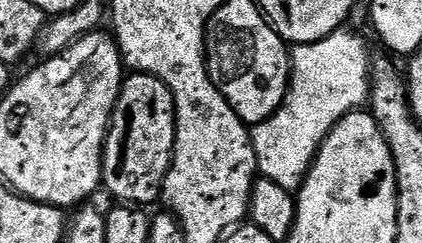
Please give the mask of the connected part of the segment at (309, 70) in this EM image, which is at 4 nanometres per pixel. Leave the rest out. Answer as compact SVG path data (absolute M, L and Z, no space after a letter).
M339 29L333 31L328 37L324 37L315 43L299 43L292 51L292 70L290 72L290 88L286 91L286 99L280 105L280 109L270 119L265 119L262 123L257 124L253 128L252 138L254 141L254 152L258 158L258 170L261 178L271 179L276 181L276 185L284 185L284 189L295 193L301 191L302 183L306 180L306 174L310 172L310 166L314 163L314 158L318 156L318 151L322 148L322 143L332 133L335 125L344 118L345 115L350 115L353 111L359 110L369 100L372 90L372 58L370 59L370 51L366 48L366 43L358 35L353 35L347 29Z

